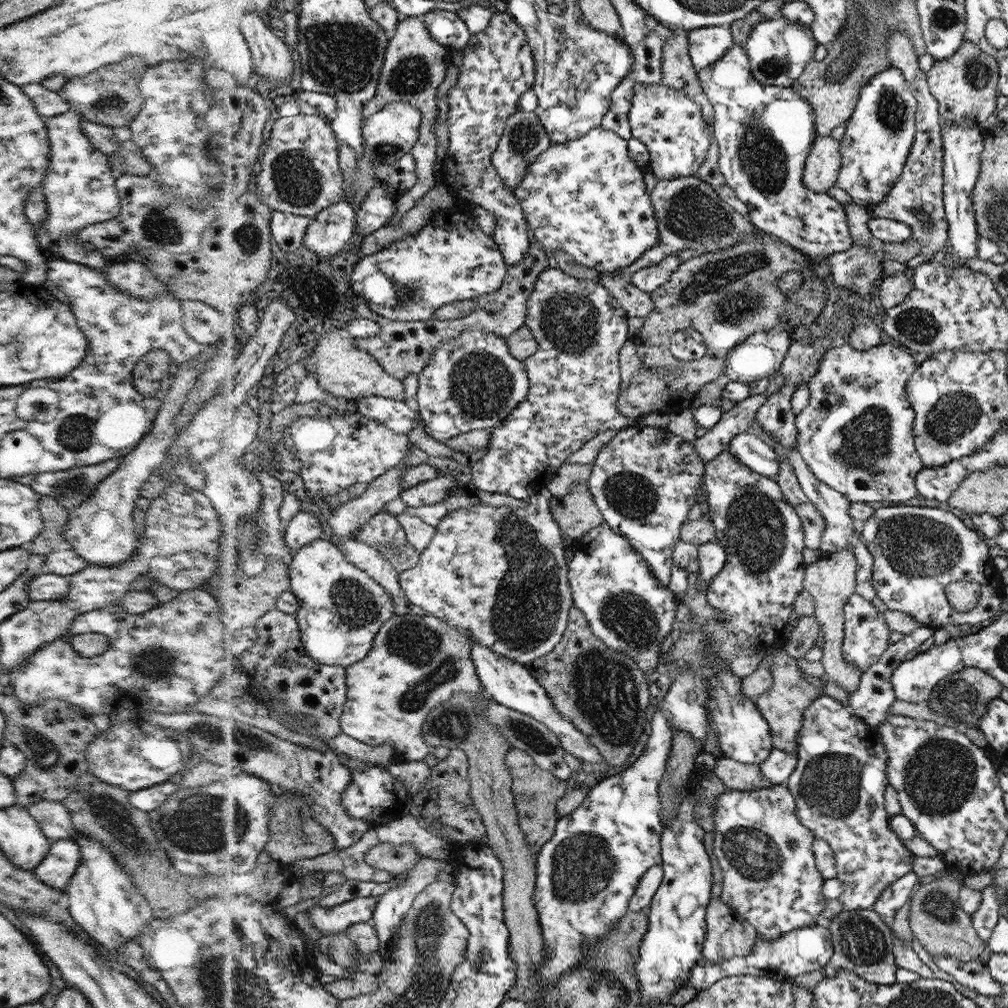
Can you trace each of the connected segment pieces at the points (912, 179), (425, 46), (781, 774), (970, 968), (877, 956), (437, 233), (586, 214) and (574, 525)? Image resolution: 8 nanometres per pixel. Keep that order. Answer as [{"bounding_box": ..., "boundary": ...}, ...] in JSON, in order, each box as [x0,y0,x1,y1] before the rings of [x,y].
[{"bounding_box":[870,30,950,258],"boundary":[[[892,30],[890,41],[890,59],[892,60],[892,67],[899,68],[907,79],[907,83],[918,98],[918,116],[916,116],[917,134],[915,142],[911,147],[910,156],[903,168],[902,176],[896,180],[894,187],[891,188],[886,200],[877,205],[873,205],[870,216],[872,218],[889,218],[901,223],[904,223],[910,228],[910,238],[916,240],[922,251],[920,254],[931,258],[935,252],[940,251],[947,246],[950,236],[950,222],[946,215],[946,201],[943,187],[946,183],[946,175],[944,173],[944,144],[943,144],[943,125],[939,113],[939,101],[935,99],[935,95],[930,91],[930,83],[927,80],[927,73],[920,68],[919,56],[913,47],[913,42],[906,36],[906,32],[902,30]]]},{"bounding_box":[365,16,453,223],"boundary":[[[418,16],[402,18],[398,33],[389,46],[379,92],[376,98],[367,104],[365,115],[371,117],[378,112],[382,112],[389,104],[401,100],[414,104],[416,108],[423,112],[422,136],[411,152],[416,157],[419,180],[421,181],[418,181],[418,184],[410,192],[398,198],[399,210],[395,214],[394,220],[390,222],[398,223],[420,202],[430,201],[428,193],[439,184],[437,180],[438,130],[436,130],[436,122],[438,122],[441,111],[439,107],[439,88],[443,86],[444,81],[448,78],[449,67],[446,64],[446,58],[451,59],[453,49],[440,44],[432,36],[423,18]]]},{"bounding_box":[759,749,798,785],"boundary":[[[774,749],[768,759],[759,765],[765,785],[785,784],[797,766],[798,757],[783,749]]]},{"bounding_box":[935,957,1007,997],"boundary":[[[938,957],[935,965],[953,976],[954,982],[959,982],[961,987],[966,986],[977,994],[996,997],[1007,990],[1006,986],[994,980],[987,963],[978,959],[964,962],[954,957]]]},{"bounding_box":[825,908,896,985],"boundary":[[[874,908],[868,910],[843,910],[841,913],[834,915],[831,921],[827,921],[831,931],[831,939],[834,944],[834,954],[830,962],[825,966],[825,978],[834,978],[837,972],[846,968],[850,972],[856,972],[862,976],[864,980],[872,984],[891,985],[896,982],[896,964],[894,964],[894,956],[892,956],[893,936],[890,928],[880,920],[880,916],[876,914]]]},{"bounding_box":[353,201,507,322],"boundary":[[[458,201],[455,206],[437,210],[418,236],[364,257],[353,270],[353,287],[384,322],[430,320],[445,305],[496,292],[507,268],[495,238],[476,224],[471,205]]]},{"bounding_box":[514,126,661,275],"boundary":[[[600,126],[568,142],[553,142],[535,163],[527,168],[523,182],[514,190],[523,207],[538,246],[546,251],[564,251],[587,268],[611,275],[629,267],[661,243],[661,226],[646,192],[642,171],[630,156],[627,139]]]},{"bounding_box":[553,483,605,546],"boundary":[[[580,483],[574,490],[558,498],[559,505],[553,504],[553,514],[556,522],[560,524],[564,541],[570,546],[581,536],[596,528],[600,523],[605,522],[592,497],[591,490],[584,483]]]}]

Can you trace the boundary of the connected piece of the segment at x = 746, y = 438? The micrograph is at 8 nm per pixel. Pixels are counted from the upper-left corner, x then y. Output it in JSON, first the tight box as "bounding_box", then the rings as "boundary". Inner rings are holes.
{"bounding_box":[727,431,782,477],"boundary":[[[747,431],[734,435],[729,442],[727,451],[734,453],[736,457],[748,468],[754,469],[762,476],[772,477],[779,474],[779,464],[782,457],[768,442],[758,438]]]}

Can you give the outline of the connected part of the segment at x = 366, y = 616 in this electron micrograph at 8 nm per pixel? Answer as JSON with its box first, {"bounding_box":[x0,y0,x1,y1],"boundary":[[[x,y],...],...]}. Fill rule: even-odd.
{"bounding_box":[291,540,398,668],"boundary":[[[315,540],[312,544],[300,548],[291,565],[291,591],[300,599],[301,609],[297,612],[303,629],[303,643],[320,664],[344,665],[346,668],[368,658],[376,637],[382,627],[398,614],[396,600],[369,572],[352,564],[343,549],[332,541]]]}

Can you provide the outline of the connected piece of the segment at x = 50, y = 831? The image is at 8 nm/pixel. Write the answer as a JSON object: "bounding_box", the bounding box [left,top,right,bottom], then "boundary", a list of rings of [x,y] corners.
{"bounding_box":[25,801,78,842],"boundary":[[[40,801],[28,805],[25,809],[51,842],[64,839],[74,840],[77,837],[78,832],[72,822],[72,815],[61,801]]]}

